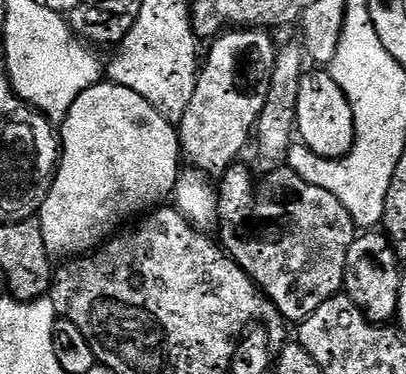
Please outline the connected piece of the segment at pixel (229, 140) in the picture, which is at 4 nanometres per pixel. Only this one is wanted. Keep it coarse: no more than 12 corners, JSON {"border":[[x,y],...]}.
{"border":[[212,39],[179,123],[181,152],[220,176],[250,145],[278,43]]}

